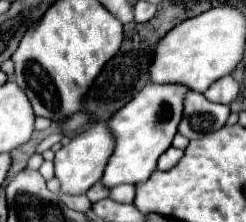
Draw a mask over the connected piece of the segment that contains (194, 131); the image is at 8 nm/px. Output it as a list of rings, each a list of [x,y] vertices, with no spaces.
[[[189,91],[185,97],[185,111],[179,123],[179,133],[187,139],[199,139],[225,125],[229,117],[229,105],[213,103],[203,93]]]

